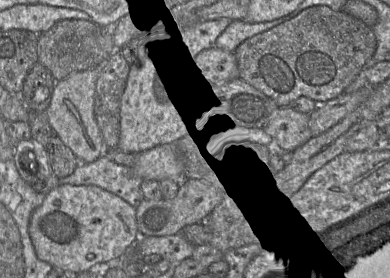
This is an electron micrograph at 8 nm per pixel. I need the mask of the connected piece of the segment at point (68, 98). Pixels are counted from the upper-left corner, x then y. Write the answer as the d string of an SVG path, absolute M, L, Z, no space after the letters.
M103 65L71 74L56 82L50 104L46 110L49 124L66 146L84 163L104 156L106 146L95 117L96 83Z

